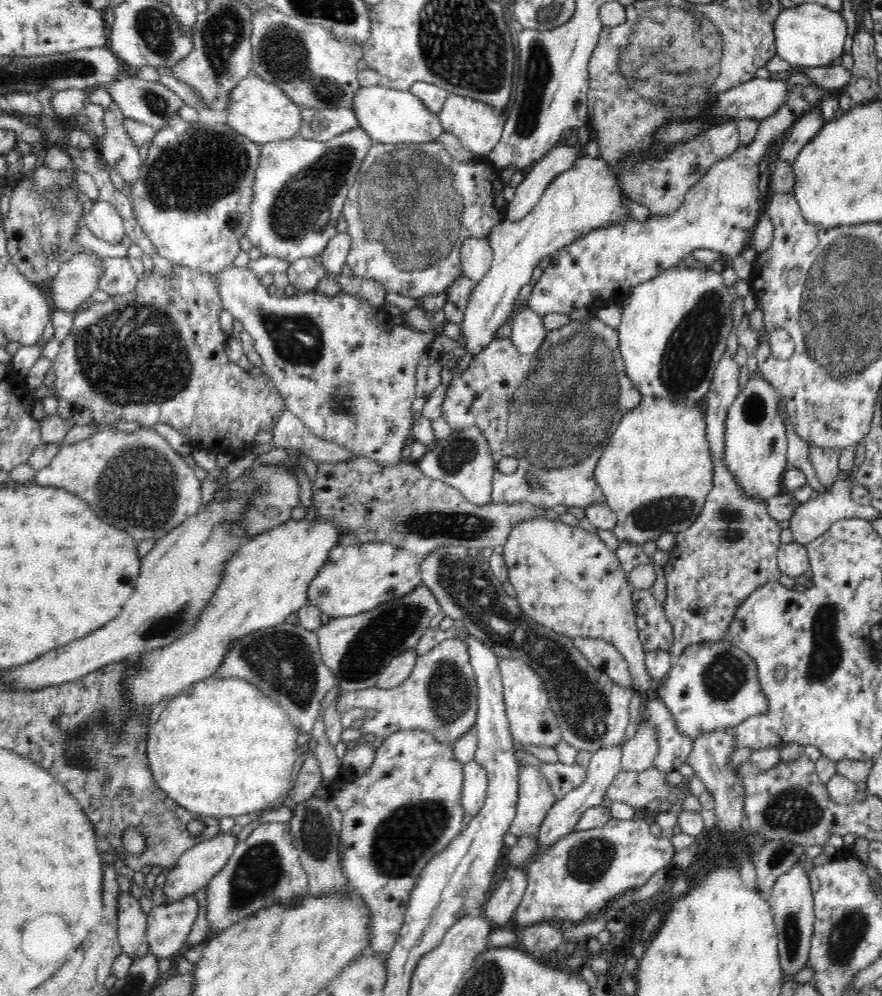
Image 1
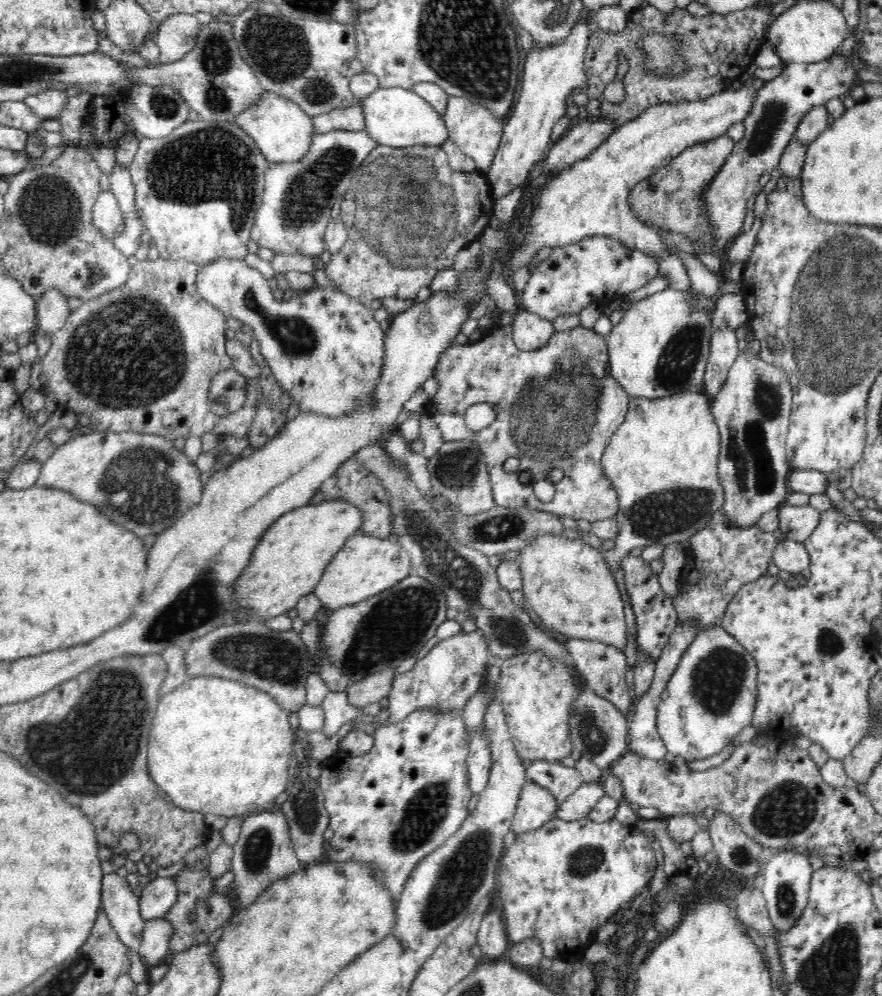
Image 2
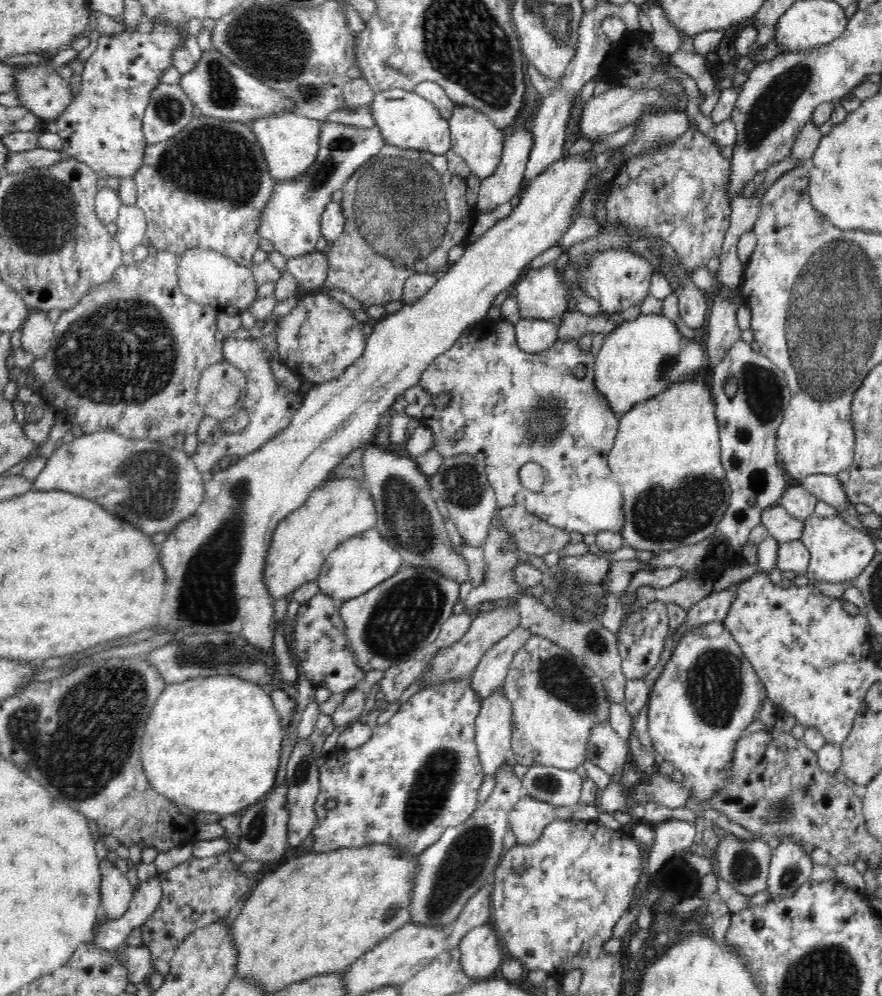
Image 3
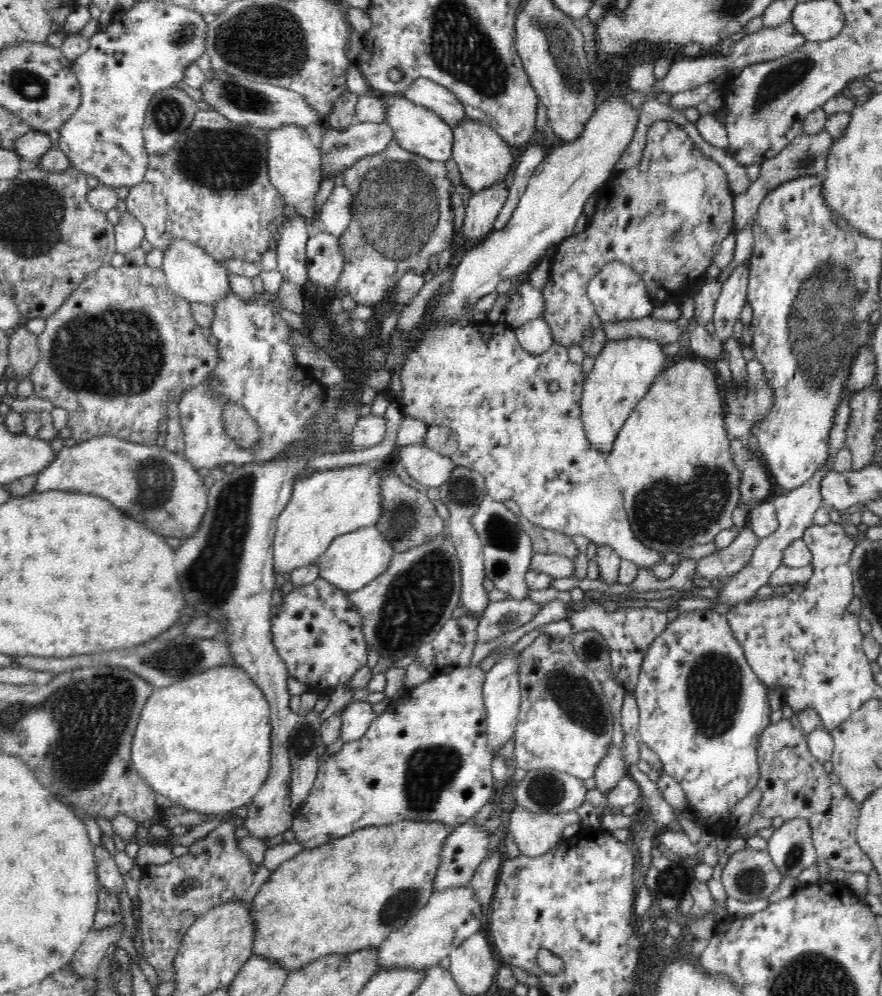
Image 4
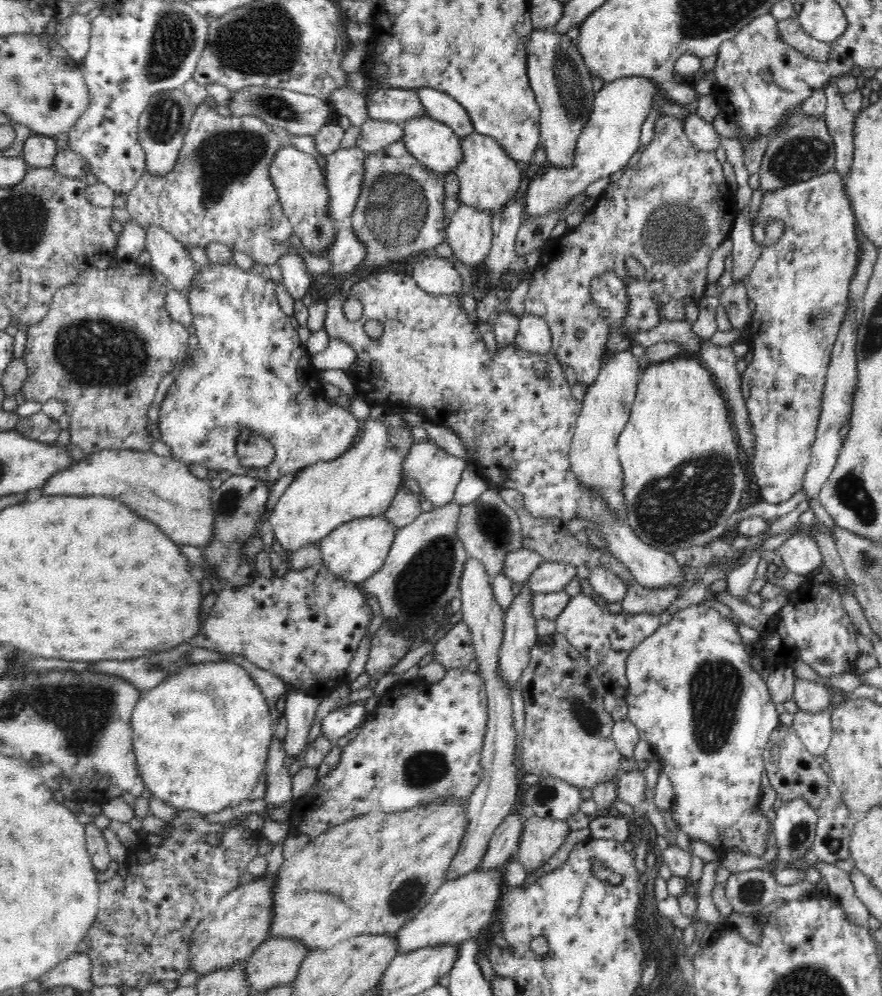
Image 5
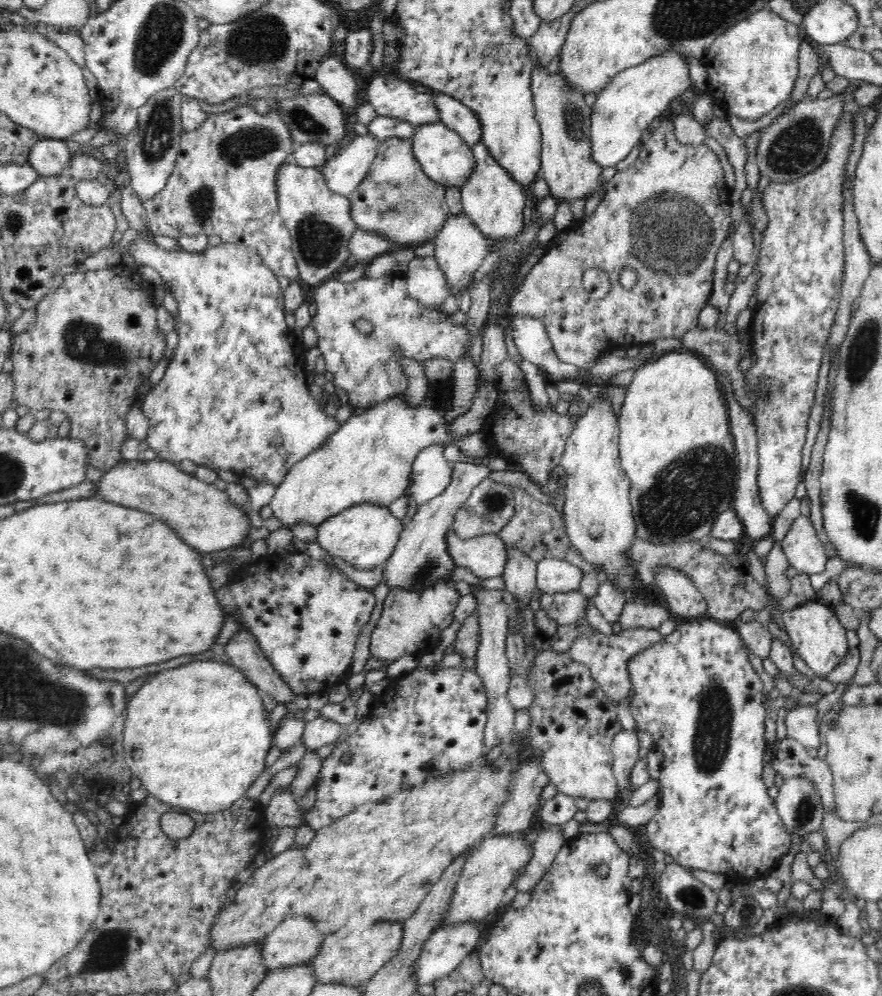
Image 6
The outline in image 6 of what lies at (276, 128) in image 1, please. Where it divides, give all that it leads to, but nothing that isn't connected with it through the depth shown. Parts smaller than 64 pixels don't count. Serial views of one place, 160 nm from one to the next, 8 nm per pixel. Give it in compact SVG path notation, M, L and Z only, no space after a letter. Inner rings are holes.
M286 162L277 174L277 203L284 224L290 231L291 253L302 282L317 285L343 270L343 264L350 256L349 242L358 229L350 212L349 197L330 190L319 169Z

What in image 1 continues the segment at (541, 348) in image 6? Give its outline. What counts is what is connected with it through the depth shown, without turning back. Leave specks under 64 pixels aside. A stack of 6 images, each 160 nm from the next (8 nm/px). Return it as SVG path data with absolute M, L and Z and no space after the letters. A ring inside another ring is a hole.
M526 307L514 316L509 338L520 354L534 354L548 333L544 318Z

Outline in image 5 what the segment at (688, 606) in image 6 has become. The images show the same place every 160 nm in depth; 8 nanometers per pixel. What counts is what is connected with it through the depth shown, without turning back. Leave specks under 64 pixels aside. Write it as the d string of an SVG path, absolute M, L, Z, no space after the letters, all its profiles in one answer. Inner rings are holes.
M386 266L372 273L368 280L354 283L352 290L344 296L356 296L362 306L360 320L338 320L338 300L328 302L330 314L326 316L326 332L330 339L340 339L356 350L356 362L352 368L344 370L356 388L356 392L368 405L413 406L419 408L426 419L435 425L450 427L459 435L465 449L471 456L472 465L491 486L499 490L518 490L524 499L524 507L538 519L558 518L569 521L575 518L588 520L602 534L606 550L629 568L634 582L651 589L677 588L679 594L686 589L686 574L674 558L674 553L657 550L642 540L631 530L626 522L614 521L606 513L604 503L585 492L574 478L567 460L571 438L574 436L575 424L581 411L580 400L572 395L570 383L566 381L564 366L554 352L544 356L528 353L515 342L498 347L496 354L490 358L482 334L474 322L468 319L468 313L461 307L460 294L432 294L422 290L410 273L400 276L397 266ZM368 320L379 320L384 325L379 338L371 338L364 330ZM536 362L546 362L550 371L546 376L538 376L534 370Z

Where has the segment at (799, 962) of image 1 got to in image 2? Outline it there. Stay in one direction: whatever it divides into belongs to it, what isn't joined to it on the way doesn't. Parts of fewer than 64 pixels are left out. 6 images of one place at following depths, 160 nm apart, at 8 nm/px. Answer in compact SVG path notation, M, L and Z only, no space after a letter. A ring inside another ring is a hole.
M783 849L778 850L777 854L769 860L762 873L764 885L761 891L767 902L771 922L779 932L786 932L787 928L802 914L802 910L806 908L813 873L812 866L806 855Z

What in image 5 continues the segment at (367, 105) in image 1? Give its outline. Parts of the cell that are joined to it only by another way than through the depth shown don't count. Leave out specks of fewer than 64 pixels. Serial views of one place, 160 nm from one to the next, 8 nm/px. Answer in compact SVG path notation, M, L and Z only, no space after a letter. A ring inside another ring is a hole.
M426 114L401 125L409 154L432 173L454 173L465 161L462 138L443 122Z

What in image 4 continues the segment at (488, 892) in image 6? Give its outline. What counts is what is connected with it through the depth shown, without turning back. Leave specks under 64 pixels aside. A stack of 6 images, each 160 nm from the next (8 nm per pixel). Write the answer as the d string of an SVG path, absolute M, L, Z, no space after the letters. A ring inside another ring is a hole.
M455 885L443 887L430 895L428 902L402 928L387 935L381 942L380 965L377 970L382 971L390 966L428 967L436 965L442 958L449 956L451 950L460 946L474 933L482 932L482 909L476 891L471 885Z

